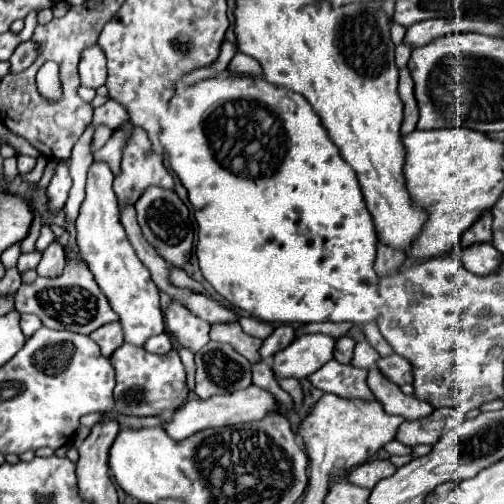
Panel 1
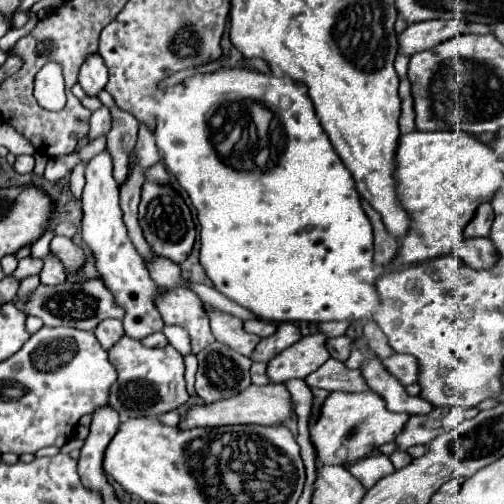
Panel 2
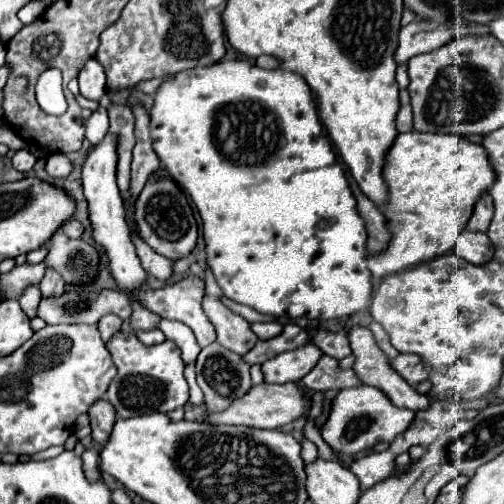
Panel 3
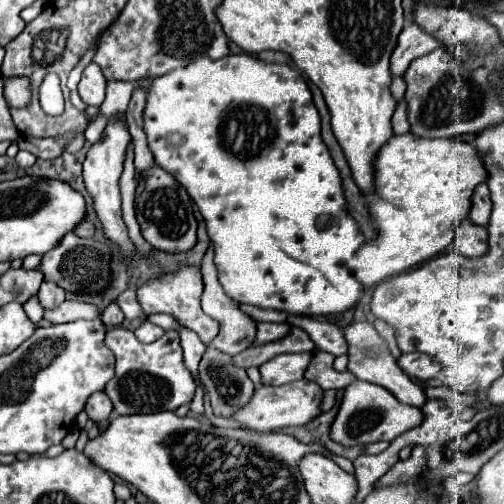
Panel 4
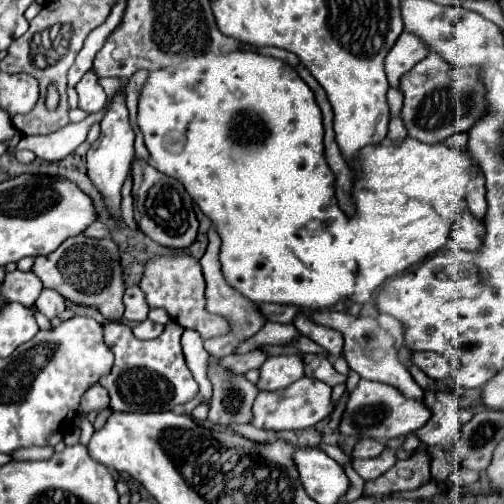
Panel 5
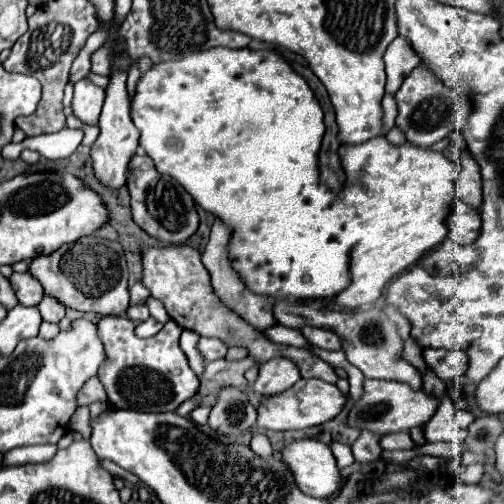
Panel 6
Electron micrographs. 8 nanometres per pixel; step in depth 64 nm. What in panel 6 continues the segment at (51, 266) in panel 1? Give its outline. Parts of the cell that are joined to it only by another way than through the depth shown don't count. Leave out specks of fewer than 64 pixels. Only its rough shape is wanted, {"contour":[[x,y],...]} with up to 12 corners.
{"contour":[[44,294],[38,310],[44,320],[56,324],[64,318],[64,306]]}

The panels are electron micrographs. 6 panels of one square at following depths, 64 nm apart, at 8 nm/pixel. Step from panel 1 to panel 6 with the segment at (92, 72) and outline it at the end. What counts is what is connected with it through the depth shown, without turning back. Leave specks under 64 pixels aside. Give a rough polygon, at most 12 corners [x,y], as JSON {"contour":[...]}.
{"contour":[[88,78],[74,84],[74,114],[96,124],[106,92]]}

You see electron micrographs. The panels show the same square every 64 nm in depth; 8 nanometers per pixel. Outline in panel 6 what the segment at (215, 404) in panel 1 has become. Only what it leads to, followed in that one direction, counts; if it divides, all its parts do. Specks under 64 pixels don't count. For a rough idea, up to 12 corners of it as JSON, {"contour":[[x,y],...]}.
{"contour":[[324,380],[262,396],[256,426],[304,430],[332,420],[346,398]]}

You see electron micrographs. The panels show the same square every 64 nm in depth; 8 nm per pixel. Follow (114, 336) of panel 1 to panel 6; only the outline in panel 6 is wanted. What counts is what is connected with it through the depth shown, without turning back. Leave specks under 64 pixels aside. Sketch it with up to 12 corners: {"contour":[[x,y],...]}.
{"contour":[[86,236],[30,262],[64,306],[124,316],[120,242]]}

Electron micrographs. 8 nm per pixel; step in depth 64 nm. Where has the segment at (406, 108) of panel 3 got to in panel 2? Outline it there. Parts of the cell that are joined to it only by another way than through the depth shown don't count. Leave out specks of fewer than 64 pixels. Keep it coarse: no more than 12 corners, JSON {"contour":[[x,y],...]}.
{"contour":[[400,80],[402,116],[400,132],[408,134],[414,126],[414,100],[410,80]]}

